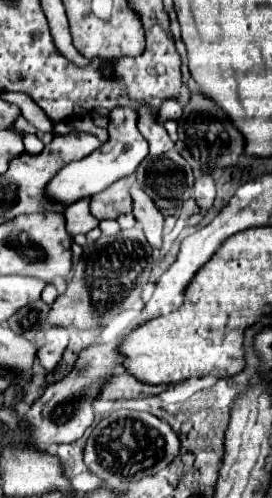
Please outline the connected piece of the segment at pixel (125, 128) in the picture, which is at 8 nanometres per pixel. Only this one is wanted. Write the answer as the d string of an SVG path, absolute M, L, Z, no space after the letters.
M113 107L109 111L109 121L111 121L109 139L99 149L95 149L91 155L65 165L65 169L61 169L61 173L57 173L57 177L53 177L53 181L49 183L49 193L53 193L53 197L57 197L59 201L65 201L65 205L71 205L73 201L85 195L95 195L101 189L107 189L117 179L131 175L139 167L139 163L147 157L149 145L147 145L147 139L137 129L135 109Z

